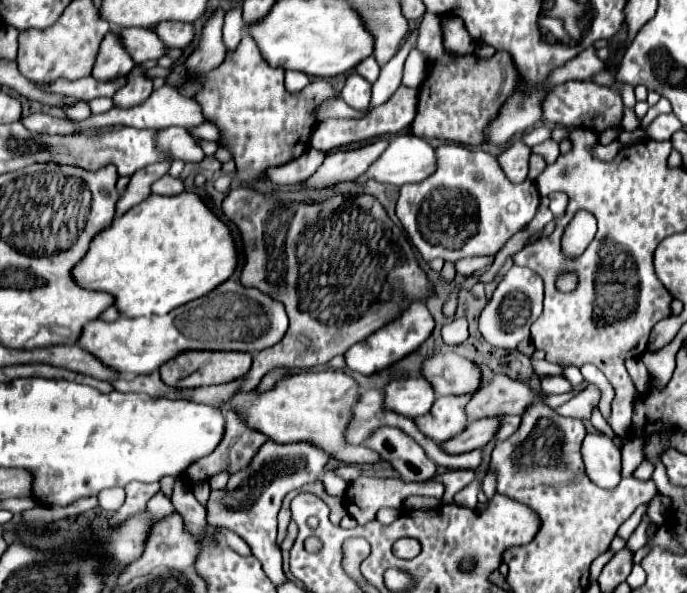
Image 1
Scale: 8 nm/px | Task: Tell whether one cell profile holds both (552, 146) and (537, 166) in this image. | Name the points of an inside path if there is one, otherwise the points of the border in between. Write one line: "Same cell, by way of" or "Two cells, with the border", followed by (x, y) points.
Two cells, with the border (531, 152), (541, 155), (547, 161), (547, 164)

